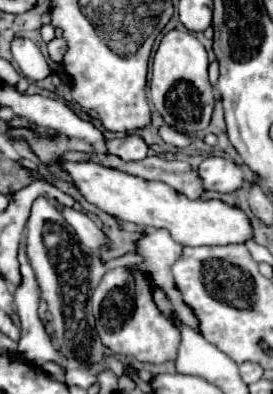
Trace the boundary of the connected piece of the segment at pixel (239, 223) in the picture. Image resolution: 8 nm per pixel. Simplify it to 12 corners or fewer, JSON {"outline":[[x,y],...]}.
{"outline":[[95,162],[65,164],[85,200],[183,246],[245,244],[219,198],[189,200]]}

